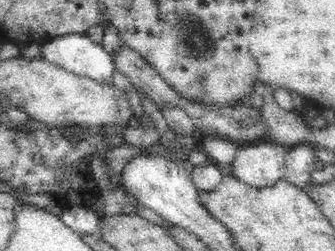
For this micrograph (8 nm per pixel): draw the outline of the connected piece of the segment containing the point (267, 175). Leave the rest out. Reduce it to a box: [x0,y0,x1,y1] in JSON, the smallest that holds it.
[231,143,291,188]

